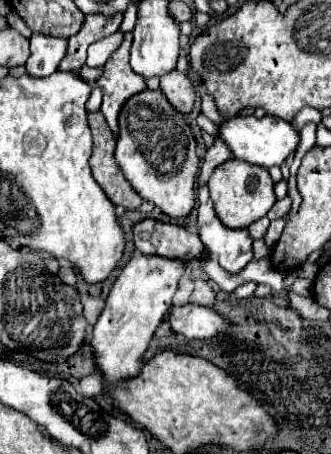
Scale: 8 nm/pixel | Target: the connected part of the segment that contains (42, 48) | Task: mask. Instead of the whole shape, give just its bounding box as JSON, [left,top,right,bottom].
[26,33,66,77]

